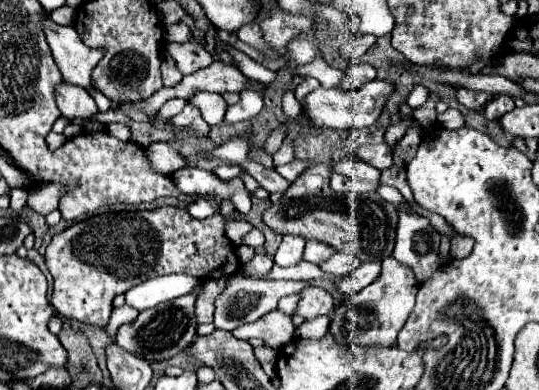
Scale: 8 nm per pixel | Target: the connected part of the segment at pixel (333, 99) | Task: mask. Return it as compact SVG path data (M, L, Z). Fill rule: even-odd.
M375 79L367 85L363 85L355 93L347 93L343 89L323 89L323 87L319 87L317 91L313 91L305 97L303 113L307 113L307 117L311 117L311 121L315 121L323 127L329 127L329 129L343 129L343 131L363 129L363 127L373 125L381 117L385 103L391 97L391 93L393 93L393 83L389 83L387 79Z

